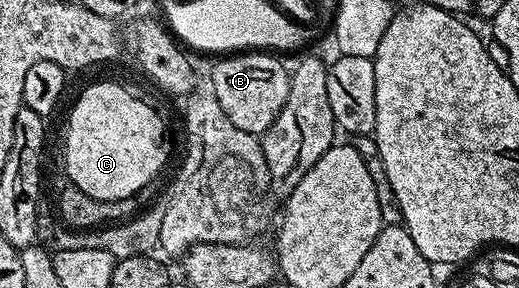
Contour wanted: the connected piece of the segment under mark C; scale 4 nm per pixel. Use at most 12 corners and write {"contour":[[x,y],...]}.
{"contour":[[110,81],[78,97],[69,184],[124,199],[166,165],[166,129]]}

